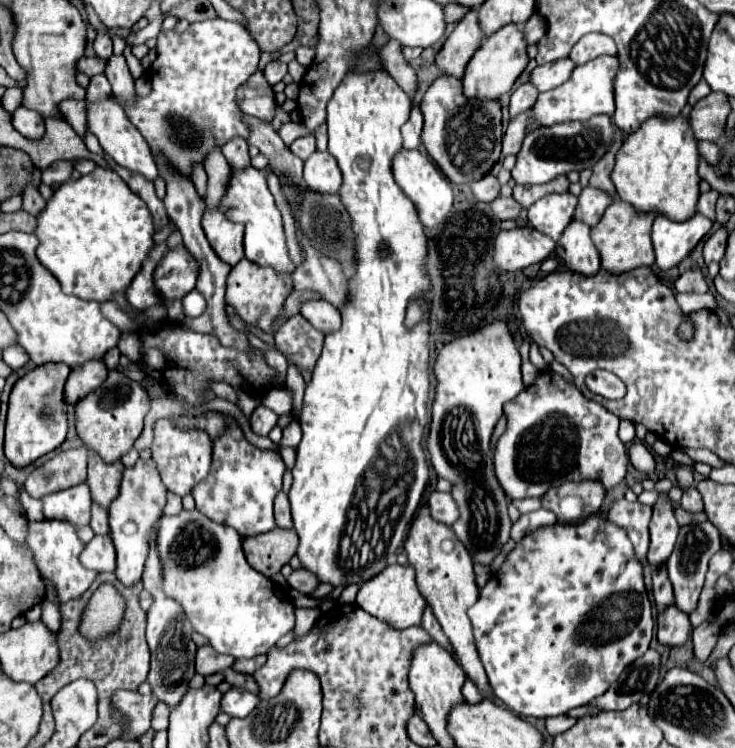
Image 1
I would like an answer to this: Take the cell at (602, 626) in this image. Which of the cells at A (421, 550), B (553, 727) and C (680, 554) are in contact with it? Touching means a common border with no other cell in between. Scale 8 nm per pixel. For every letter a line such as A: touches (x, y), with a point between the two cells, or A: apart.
A: touches (475, 643)
B: touches (555, 716)
C: apart

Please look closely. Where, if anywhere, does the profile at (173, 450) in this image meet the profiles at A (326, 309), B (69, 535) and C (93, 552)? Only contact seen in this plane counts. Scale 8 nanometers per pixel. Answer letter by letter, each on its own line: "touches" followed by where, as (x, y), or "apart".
A: apart
B: apart
C: apart

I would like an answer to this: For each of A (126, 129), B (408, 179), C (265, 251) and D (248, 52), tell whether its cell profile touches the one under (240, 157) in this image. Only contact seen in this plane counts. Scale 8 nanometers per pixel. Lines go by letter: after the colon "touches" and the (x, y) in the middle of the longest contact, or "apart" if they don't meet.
A: apart
B: apart
C: touches (241, 170)
D: touches (233, 139)

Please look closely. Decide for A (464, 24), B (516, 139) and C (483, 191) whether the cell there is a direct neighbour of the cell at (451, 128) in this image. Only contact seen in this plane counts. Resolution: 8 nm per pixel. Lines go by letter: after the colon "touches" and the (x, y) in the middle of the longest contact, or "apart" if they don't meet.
A: touches (453, 76)
B: touches (501, 144)
C: touches (478, 179)

